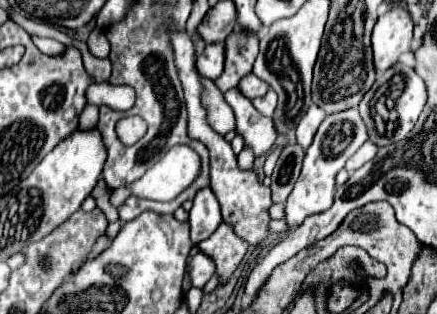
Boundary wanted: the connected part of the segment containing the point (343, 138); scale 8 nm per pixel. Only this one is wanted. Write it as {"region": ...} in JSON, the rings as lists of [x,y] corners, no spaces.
{"region":[[[357,108],[325,116],[325,120],[321,122],[321,126],[313,138],[313,144],[307,148],[301,176],[299,176],[293,192],[289,194],[289,198],[285,202],[285,222],[287,222],[289,230],[301,226],[307,216],[317,214],[317,212],[325,212],[327,208],[331,208],[333,198],[335,198],[335,176],[337,176],[337,172],[367,142],[367,138],[369,138],[367,126],[365,126]]]}

